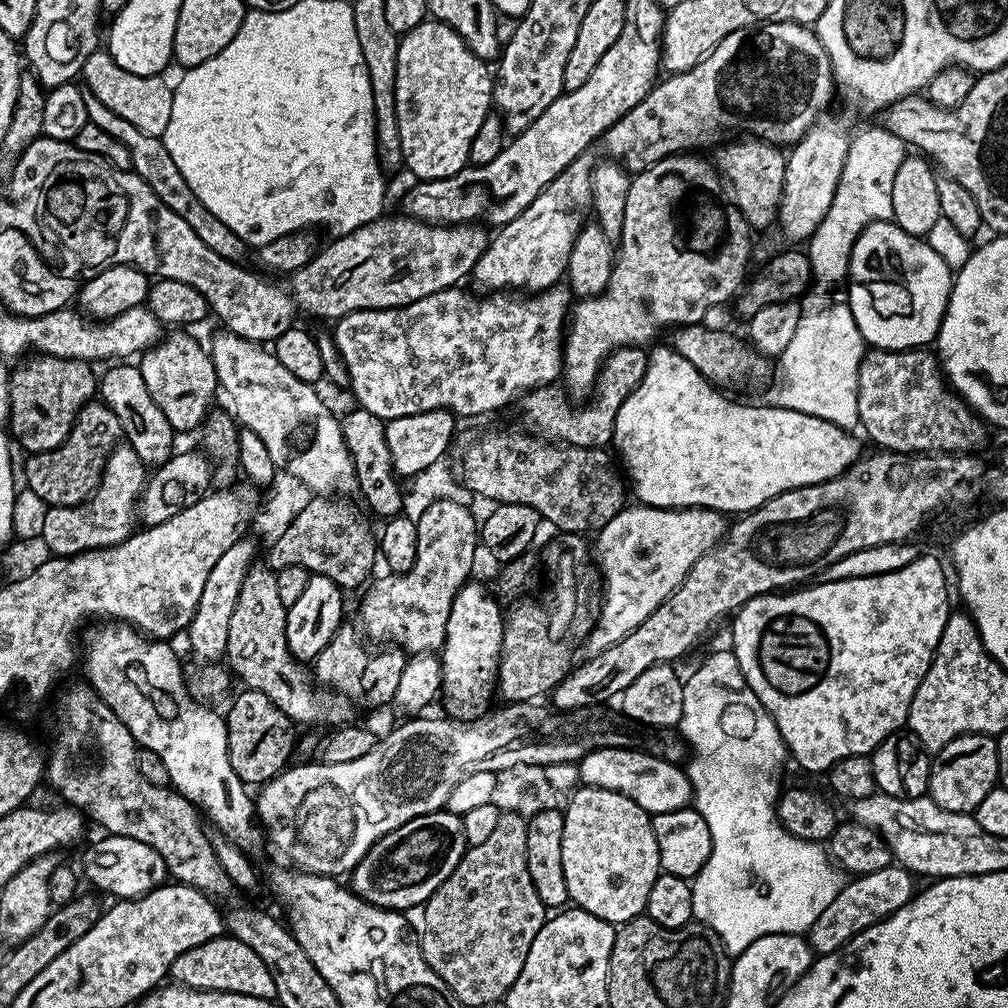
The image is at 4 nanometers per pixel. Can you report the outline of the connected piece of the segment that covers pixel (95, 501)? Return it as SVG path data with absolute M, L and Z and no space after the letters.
M128 443L117 444L104 467L100 485L83 504L49 507L39 539L52 556L77 556L95 548L112 548L132 535L138 524L138 501L146 483L146 466Z

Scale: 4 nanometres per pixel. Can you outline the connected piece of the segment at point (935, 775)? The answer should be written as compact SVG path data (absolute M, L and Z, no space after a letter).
M967 732L946 742L946 746L931 757L931 761L927 795L935 804L942 806L942 810L975 813L978 802L982 802L982 798L997 787L1000 778L996 741L981 732Z

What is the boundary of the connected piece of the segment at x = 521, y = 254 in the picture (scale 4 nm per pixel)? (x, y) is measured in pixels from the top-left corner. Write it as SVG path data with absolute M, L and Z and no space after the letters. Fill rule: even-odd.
M591 155L579 156L550 186L546 186L514 218L499 229L497 236L488 241L488 248L478 258L472 268L471 279L477 280L484 290L523 290L528 294L544 291L557 285L567 273L568 258L572 253L574 242L578 238L584 215L590 212L592 205L592 172L594 160ZM525 288L525 289L520 289Z

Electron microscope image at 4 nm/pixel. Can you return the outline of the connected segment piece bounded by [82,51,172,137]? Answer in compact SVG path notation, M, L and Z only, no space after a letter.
M99 51L90 54L90 58L86 58L86 66L82 73L82 80L86 88L86 83L88 83L89 89L87 88L87 91L90 96L90 91L92 91L91 99L95 103L114 110L114 114L126 118L126 122L138 126L138 130L142 130L142 134L163 137L166 126L170 126L172 88L168 86L166 88L155 88L155 84L158 83L157 77L129 74L126 70L117 68L108 62L99 64L101 58Z

